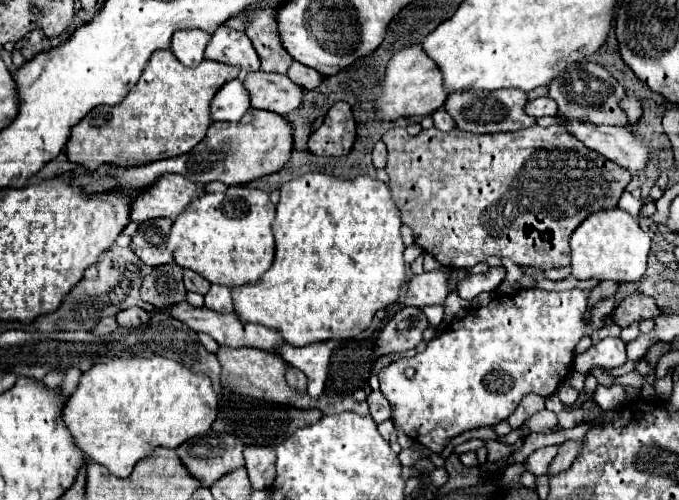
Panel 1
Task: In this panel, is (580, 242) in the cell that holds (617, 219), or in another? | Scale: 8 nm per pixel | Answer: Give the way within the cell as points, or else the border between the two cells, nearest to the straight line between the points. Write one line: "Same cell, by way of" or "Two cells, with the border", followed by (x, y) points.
Same cell, by way of (599, 234)

